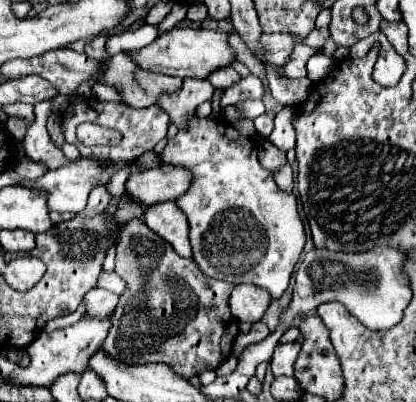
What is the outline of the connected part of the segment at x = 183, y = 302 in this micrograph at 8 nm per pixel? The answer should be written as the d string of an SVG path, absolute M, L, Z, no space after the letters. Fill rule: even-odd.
M139 217L129 219L119 231L115 273L127 281L127 291L119 297L117 309L111 319L111 331L103 343L103 351L107 351L111 357L129 365L163 361L169 363L175 373L189 379L207 369L217 369L231 355L233 341L239 333L239 321L229 313L227 305L233 285L203 275L193 259L179 257L173 247L165 239L155 235L155 231L151 231Z

